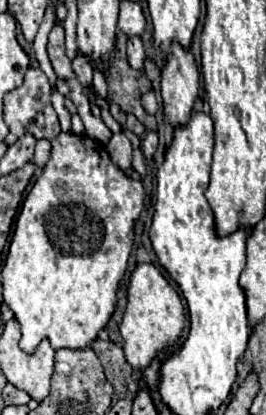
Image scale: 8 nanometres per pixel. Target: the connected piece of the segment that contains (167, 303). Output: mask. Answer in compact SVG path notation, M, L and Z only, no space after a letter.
M139 262L129 280L127 306L121 322L121 338L127 362L133 368L143 370L153 356L157 356L167 344L173 344L181 336L183 324L185 312L177 290L163 278L157 266L151 262Z

